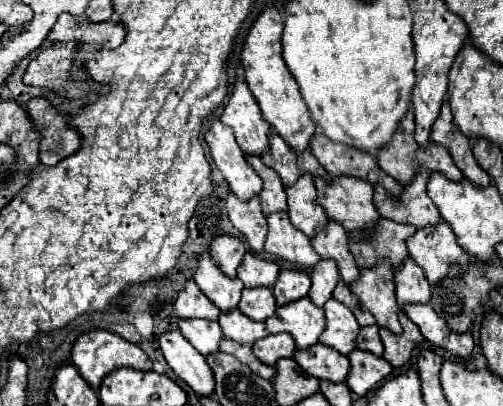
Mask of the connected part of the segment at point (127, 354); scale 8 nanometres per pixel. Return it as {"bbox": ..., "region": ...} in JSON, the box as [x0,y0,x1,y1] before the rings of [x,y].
{"bbox":[70,330,152,388],"region":[[[90,330],[90,332],[80,334],[78,340],[76,340],[74,346],[72,346],[72,354],[70,354],[70,356],[72,356],[74,366],[80,370],[82,378],[84,378],[92,388],[98,388],[100,382],[102,382],[102,378],[104,378],[110,370],[114,370],[114,368],[152,370],[152,362],[150,362],[150,358],[146,356],[146,352],[144,352],[140,346],[136,346],[136,344],[132,344],[132,342],[128,342],[128,340],[124,340],[124,338],[120,338],[118,334],[108,332],[108,330]]]}

